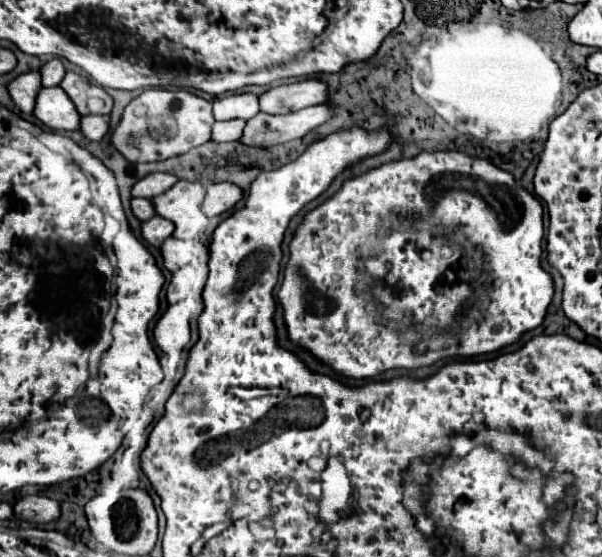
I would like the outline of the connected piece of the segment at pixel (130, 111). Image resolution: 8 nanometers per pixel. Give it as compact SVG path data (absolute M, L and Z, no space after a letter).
M149 88L125 108L113 132L113 144L129 162L167 160L211 140L213 122L213 104L209 100L181 88Z

